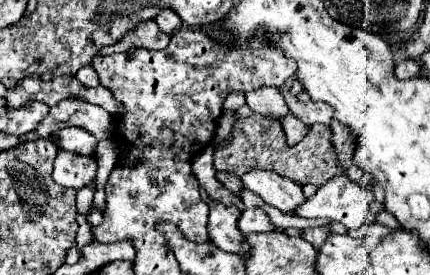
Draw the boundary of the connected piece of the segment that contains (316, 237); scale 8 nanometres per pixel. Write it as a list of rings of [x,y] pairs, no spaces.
[[[310,227],[310,229],[304,229],[304,237],[306,237],[306,241],[310,241],[316,249],[324,243],[324,239],[326,239],[328,233],[330,233],[330,231],[324,229],[324,227]]]

